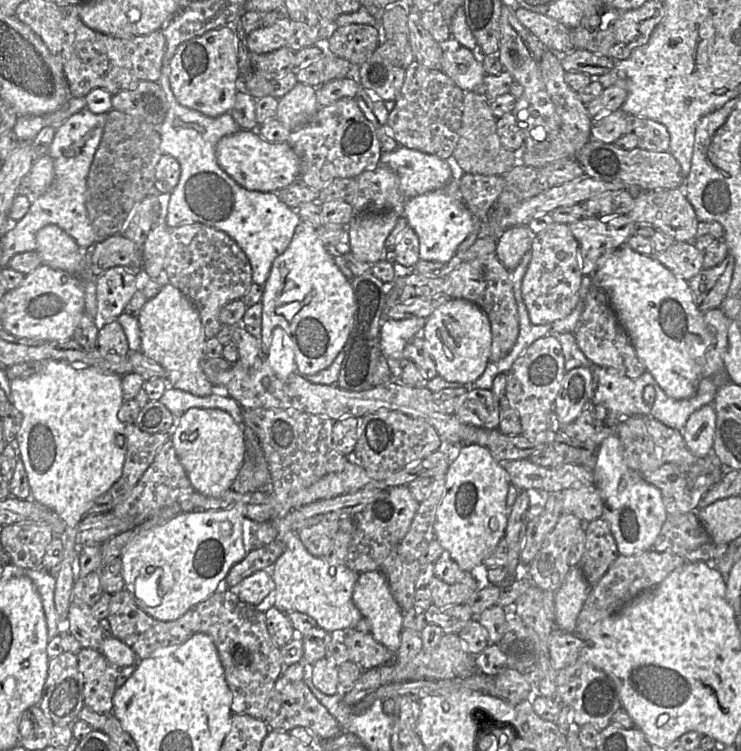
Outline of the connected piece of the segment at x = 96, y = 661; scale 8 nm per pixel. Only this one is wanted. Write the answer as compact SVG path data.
M82 648L77 654L78 669L84 680L84 704L94 711L109 714L117 689L119 667L110 663L98 650Z

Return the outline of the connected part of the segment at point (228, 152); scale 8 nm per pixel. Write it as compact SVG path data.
M256 129L239 130L223 137L217 144L216 157L220 167L237 184L250 191L277 192L296 182L300 175L297 154L287 142L269 142Z

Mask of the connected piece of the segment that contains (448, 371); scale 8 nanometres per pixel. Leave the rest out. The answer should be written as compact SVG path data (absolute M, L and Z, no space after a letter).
M451 298L428 318L423 329L427 349L435 361L438 374L449 382L471 384L485 371L490 361L492 331L486 313L475 303Z

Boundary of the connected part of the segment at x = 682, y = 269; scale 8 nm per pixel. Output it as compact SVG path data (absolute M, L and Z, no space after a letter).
M674 242L667 250L653 254L675 275L689 281L703 269L704 254L693 242Z

